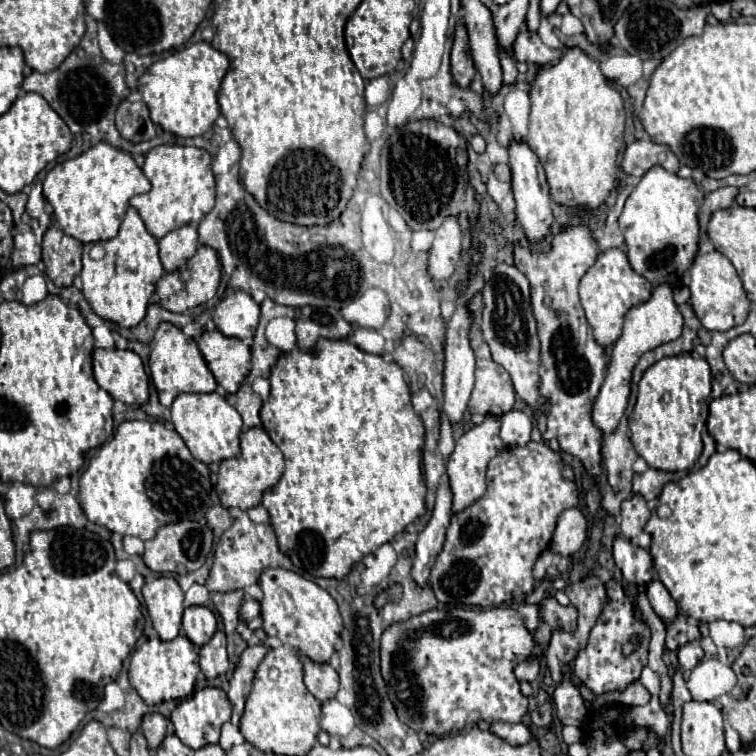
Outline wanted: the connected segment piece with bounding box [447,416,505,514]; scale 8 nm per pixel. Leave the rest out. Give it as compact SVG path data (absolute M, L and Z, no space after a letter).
M487 416L483 424L471 428L469 432L465 432L457 442L455 442L455 450L449 456L447 462L447 476L449 476L449 486L453 492L453 508L451 514L463 512L465 508L469 508L471 504L475 504L487 490L485 486L485 470L487 470L487 462L497 456L497 452L501 452L505 448L505 442L499 436L499 420L493 416Z

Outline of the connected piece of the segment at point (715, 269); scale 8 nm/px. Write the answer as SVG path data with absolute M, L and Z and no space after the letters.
M717 250L699 254L689 270L689 290L691 306L707 330L729 330L745 322L751 302L743 290L743 284L733 268L733 264Z

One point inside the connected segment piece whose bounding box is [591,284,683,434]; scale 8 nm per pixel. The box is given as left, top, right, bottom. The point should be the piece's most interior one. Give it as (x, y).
(657, 321)

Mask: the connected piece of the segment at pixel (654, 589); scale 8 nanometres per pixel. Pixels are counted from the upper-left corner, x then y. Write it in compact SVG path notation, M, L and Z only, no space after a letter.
M653 578L649 584L647 584L647 596L649 596L649 602L653 606L653 610L657 612L657 616L669 624L669 620L673 620L673 616L677 614L677 604L675 600L671 598L671 594L667 592L667 588L661 584L659 578Z

